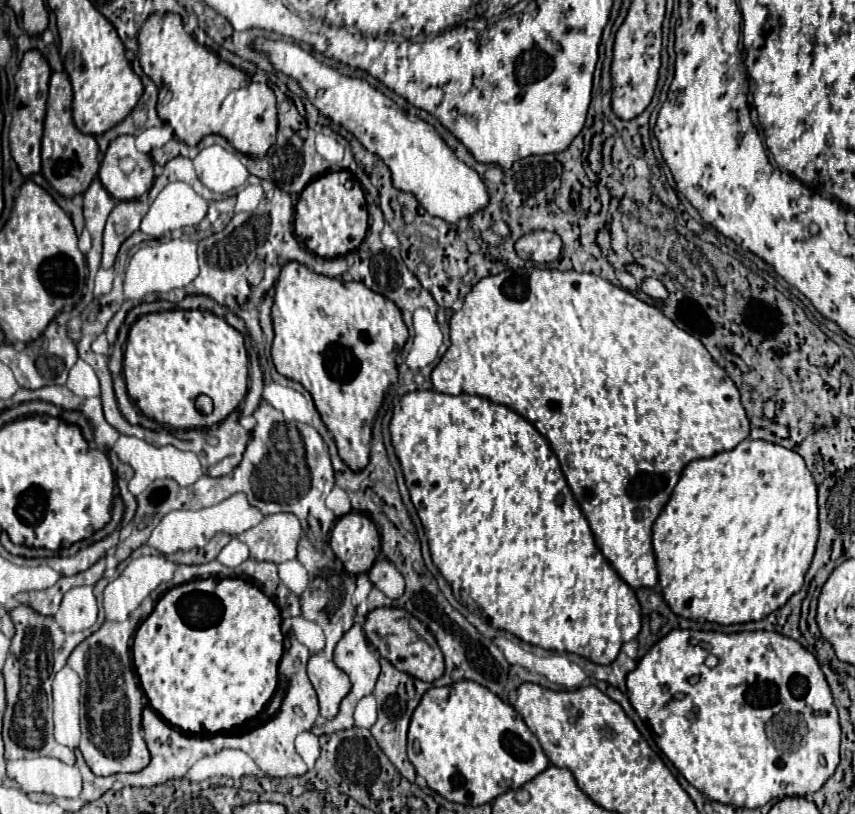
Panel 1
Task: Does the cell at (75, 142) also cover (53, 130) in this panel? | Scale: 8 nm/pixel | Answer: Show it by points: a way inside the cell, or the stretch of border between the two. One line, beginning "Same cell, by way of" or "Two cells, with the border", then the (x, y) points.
Same cell, by way of (75, 139)

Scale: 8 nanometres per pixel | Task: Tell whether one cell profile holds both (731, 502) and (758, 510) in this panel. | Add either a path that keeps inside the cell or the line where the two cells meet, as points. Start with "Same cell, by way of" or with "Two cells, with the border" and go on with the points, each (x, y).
Same cell, by way of (744, 506)

